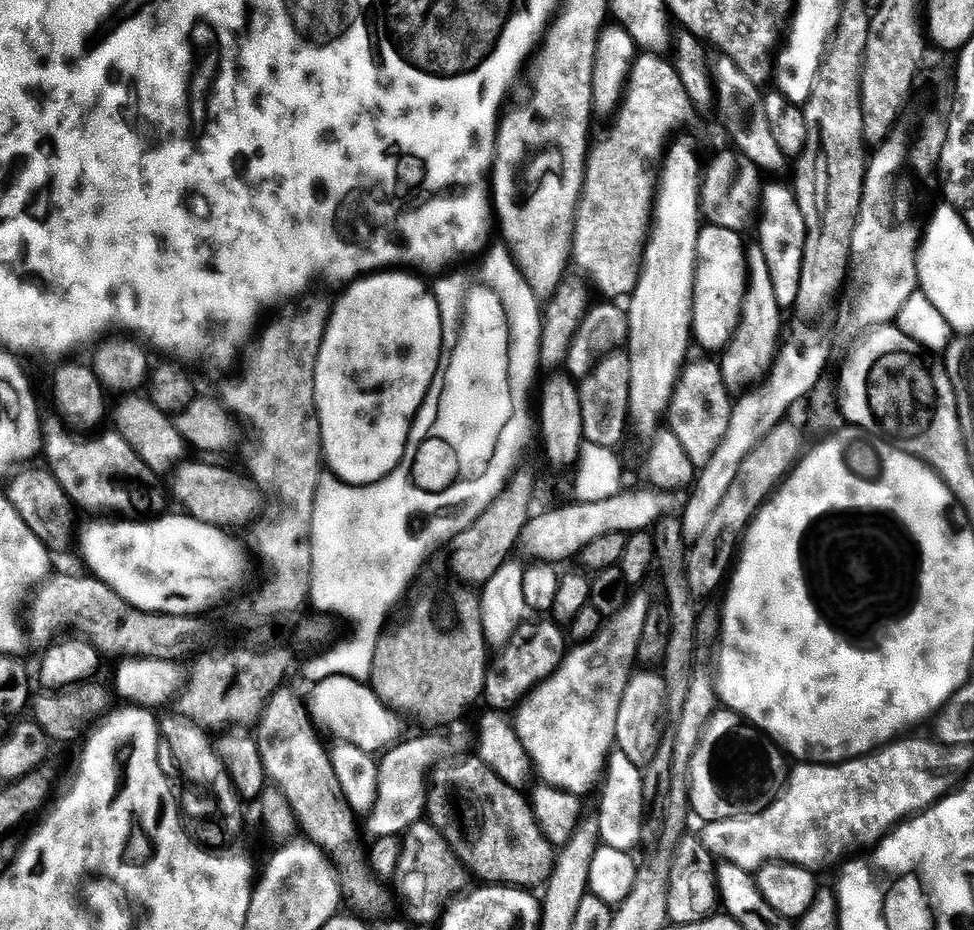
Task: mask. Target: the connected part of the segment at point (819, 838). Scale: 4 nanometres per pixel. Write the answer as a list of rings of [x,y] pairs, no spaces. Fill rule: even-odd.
[[[900,738],[895,742],[867,755],[860,756],[857,760],[846,760],[843,764],[809,764],[800,762],[791,769],[788,782],[784,786],[778,799],[764,812],[759,812],[753,816],[743,816],[737,820],[718,820],[707,825],[708,840],[706,839],[706,847],[713,857],[719,858],[721,861],[733,864],[738,868],[744,868],[745,871],[755,873],[769,862],[779,862],[782,864],[796,864],[799,868],[807,868],[809,870],[821,870],[820,868],[828,868],[831,864],[839,865],[841,862],[847,861],[849,858],[855,857],[863,848],[871,849],[880,843],[893,828],[897,827],[901,822],[907,821],[909,818],[929,809],[939,800],[943,800],[957,787],[958,779],[952,773],[952,756],[947,747],[939,742],[931,742],[927,744],[924,740],[904,740],[908,738]]]

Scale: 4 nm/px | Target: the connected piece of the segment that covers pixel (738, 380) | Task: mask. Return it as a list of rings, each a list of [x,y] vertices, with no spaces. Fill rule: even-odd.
[[[756,254],[751,257],[748,274],[749,290],[745,296],[740,326],[736,329],[732,343],[722,353],[724,385],[732,394],[740,394],[751,389],[748,387],[761,379],[760,384],[771,372],[777,361],[778,349],[782,344],[782,339],[780,340],[782,309],[778,306],[778,298],[774,298],[774,284],[770,282],[770,268],[766,266],[763,256]]]

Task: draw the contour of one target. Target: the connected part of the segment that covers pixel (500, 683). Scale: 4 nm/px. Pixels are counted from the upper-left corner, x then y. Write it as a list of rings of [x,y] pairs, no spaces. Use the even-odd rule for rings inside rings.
[[[549,620],[542,621],[529,636],[521,635],[513,639],[497,655],[501,656],[496,661],[491,661],[483,695],[483,699],[488,700],[489,709],[515,709],[529,693],[535,691],[544,680],[551,678],[560,669],[566,655],[566,636],[563,631],[560,633],[559,623]]]

